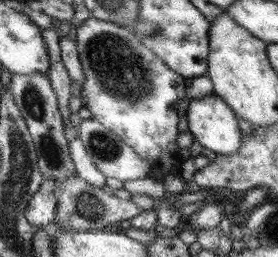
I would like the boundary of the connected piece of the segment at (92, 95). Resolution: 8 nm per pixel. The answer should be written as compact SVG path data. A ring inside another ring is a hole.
M89 17L77 26L76 49L83 67L81 94L83 106L93 114L105 128L121 137L150 166L150 176L164 180L165 176L180 175L182 158L175 145L180 131L177 106L185 98L185 90L189 81L171 70L162 58L159 58L150 48L147 48L130 28L100 21Z

